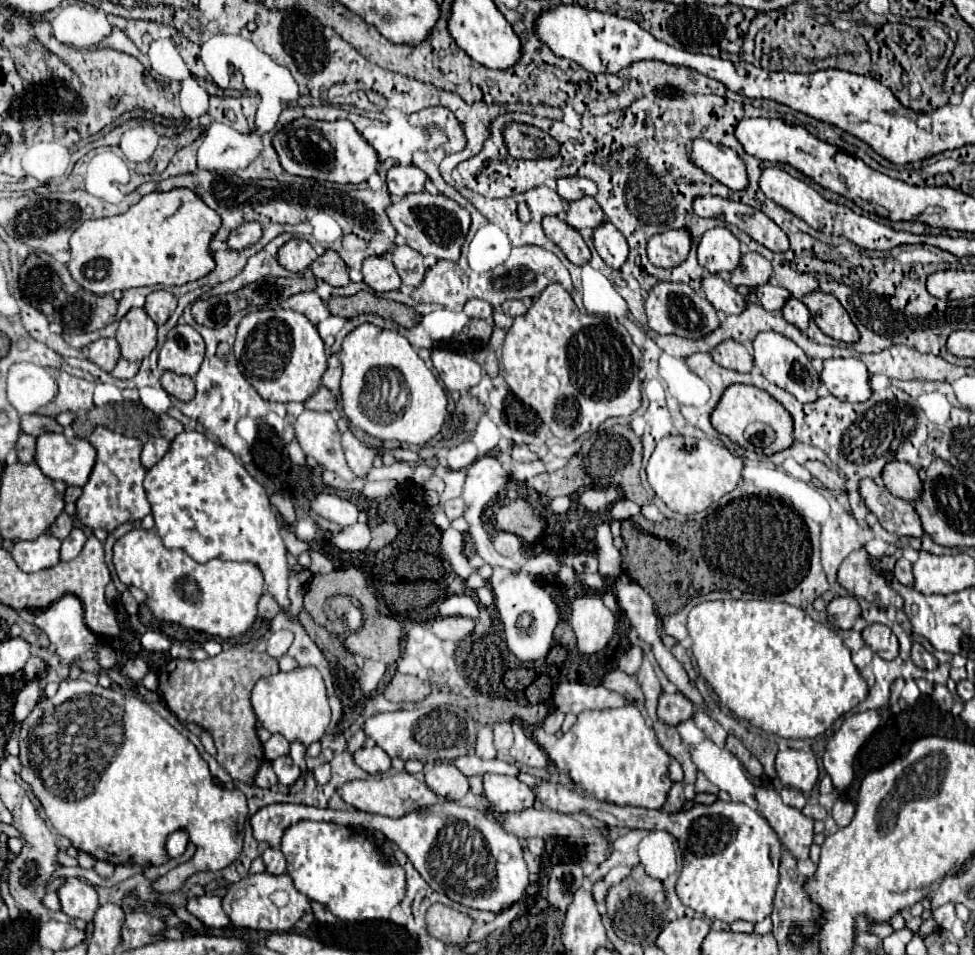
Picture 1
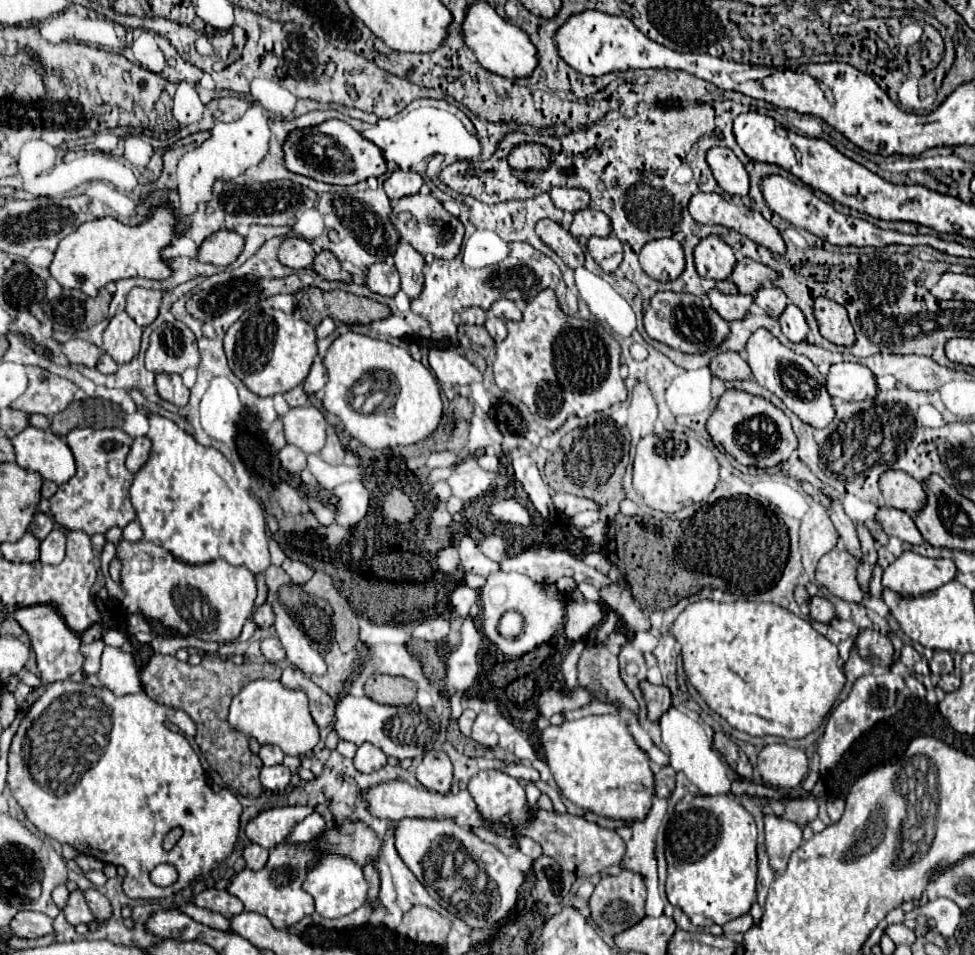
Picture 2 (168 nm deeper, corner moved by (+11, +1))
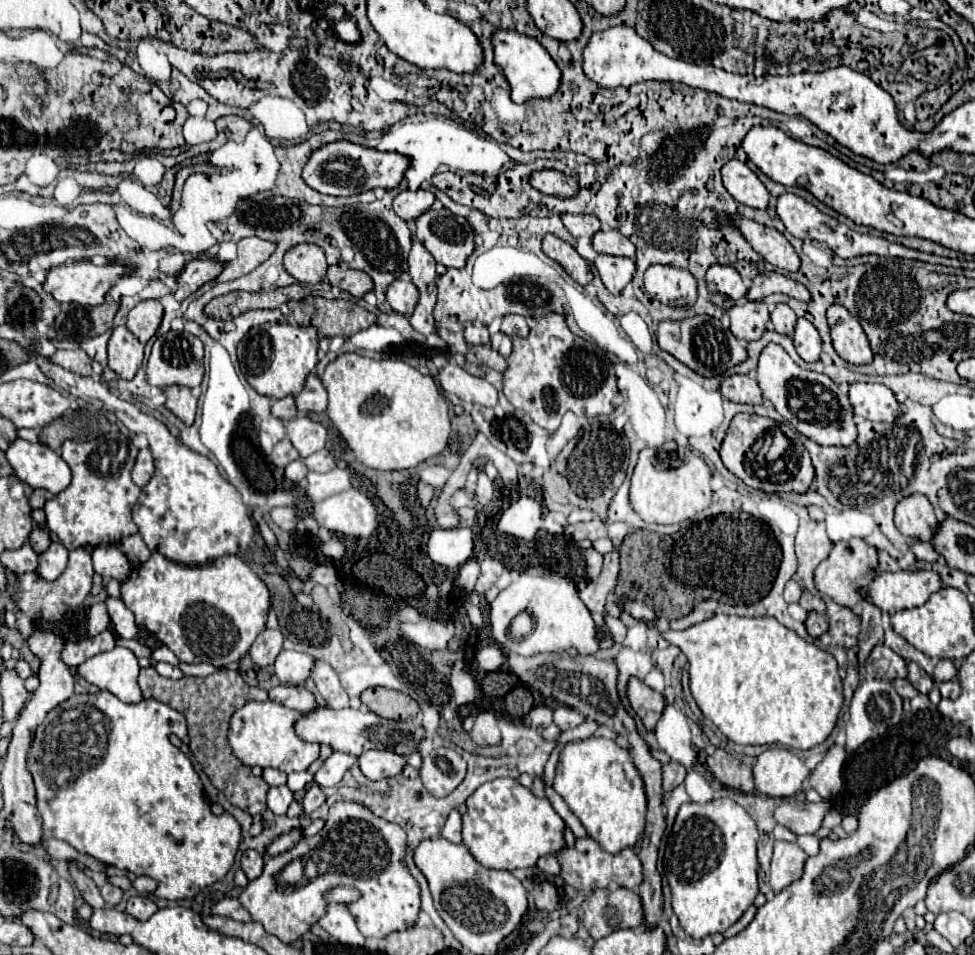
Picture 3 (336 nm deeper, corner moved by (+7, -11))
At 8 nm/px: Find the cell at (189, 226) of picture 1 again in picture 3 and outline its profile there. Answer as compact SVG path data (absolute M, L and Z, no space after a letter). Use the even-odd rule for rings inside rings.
M77 262L51 268L43 290L51 294L59 304L75 302L81 306L99 306L105 300L105 294L115 280L125 276L129 270L119 264L101 264Z

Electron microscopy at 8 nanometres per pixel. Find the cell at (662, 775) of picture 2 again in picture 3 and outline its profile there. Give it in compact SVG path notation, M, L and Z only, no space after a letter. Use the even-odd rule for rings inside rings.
M667 762L663 764L663 790L669 792L675 786L679 786L687 776L687 768L679 762Z

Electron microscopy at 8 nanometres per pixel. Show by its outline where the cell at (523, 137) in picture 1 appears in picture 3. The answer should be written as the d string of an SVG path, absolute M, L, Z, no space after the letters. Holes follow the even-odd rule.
M557 170L533 172L531 186L543 194L559 196L559 198L573 198L579 192L579 182Z

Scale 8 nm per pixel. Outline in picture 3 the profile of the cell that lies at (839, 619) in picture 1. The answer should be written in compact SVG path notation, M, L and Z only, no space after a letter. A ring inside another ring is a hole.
M809 612L807 620L805 620L805 628L809 632L811 638L819 638L823 632L827 632L827 616L817 614L817 612Z

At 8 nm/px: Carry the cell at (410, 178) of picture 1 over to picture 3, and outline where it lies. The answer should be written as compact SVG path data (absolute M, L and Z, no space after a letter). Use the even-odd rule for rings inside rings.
M403 190L395 200L393 200L393 210L399 218L413 222L415 218L419 218L421 214L425 214L435 202L435 196L427 190Z

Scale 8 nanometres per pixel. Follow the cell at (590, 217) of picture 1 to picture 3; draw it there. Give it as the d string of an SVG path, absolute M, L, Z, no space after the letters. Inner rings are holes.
M609 230L609 232L597 232L597 236L593 236L593 248L599 254L609 254L609 256L627 256L633 258L635 256L635 244L631 240L627 240L621 232L617 230Z

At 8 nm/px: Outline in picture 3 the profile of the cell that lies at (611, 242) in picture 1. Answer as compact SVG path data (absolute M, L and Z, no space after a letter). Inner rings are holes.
M601 254L595 260L595 266L597 266L597 272L599 272L603 284L607 286L607 290L615 296L633 280L633 274L635 274L635 260L633 258Z

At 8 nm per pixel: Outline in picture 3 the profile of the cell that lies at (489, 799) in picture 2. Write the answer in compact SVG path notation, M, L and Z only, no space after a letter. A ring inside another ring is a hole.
M497 778L493 782L481 784L465 804L467 812L463 814L463 844L469 848L473 858L485 868L509 872L515 868L529 868L535 866L541 856L557 854L565 848L565 822L561 820L561 816L553 810L547 798L533 796L533 792L521 786L515 778Z

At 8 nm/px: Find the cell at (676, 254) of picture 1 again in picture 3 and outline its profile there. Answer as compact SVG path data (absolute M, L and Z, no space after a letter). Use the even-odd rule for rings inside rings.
M655 264L645 272L647 292L667 306L691 306L697 300L697 282L691 272Z

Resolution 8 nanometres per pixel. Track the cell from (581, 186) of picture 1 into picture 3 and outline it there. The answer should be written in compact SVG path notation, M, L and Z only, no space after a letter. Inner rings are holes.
M565 214L561 216L563 218L563 224L565 228L571 232L573 238L581 238L581 236L593 236L601 230L601 224L597 220L597 216L589 216L589 214Z

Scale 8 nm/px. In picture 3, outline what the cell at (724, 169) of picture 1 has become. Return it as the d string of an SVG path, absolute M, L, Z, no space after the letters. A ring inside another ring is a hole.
M729 160L723 166L723 184L727 192L741 204L751 208L765 210L769 206L769 190L763 186L763 182L757 178L753 170L749 170L739 160Z

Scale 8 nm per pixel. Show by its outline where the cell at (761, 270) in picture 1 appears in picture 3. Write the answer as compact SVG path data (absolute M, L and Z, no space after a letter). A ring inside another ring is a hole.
M763 272L761 276L757 276L753 280L751 290L747 292L747 300L763 300L765 296L769 296L773 292L787 294L787 296L797 298L801 302L811 302L811 294L803 284L799 284L779 272Z

